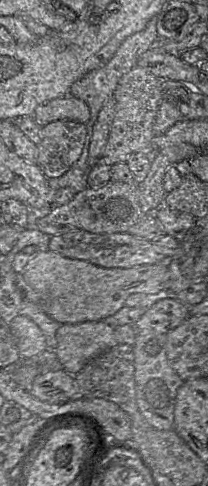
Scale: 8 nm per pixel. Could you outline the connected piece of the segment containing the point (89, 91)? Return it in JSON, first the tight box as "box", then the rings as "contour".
{"box":[69,17,157,121],"contour":[[[155,17],[147,23],[143,30],[127,37],[107,64],[90,71],[73,83],[69,95],[79,98],[87,103],[90,109],[90,121],[96,121],[101,108],[110,97],[114,96],[116,87],[121,77],[131,70],[137,64],[138,58],[148,49],[153,47],[156,42],[157,31]]]}

